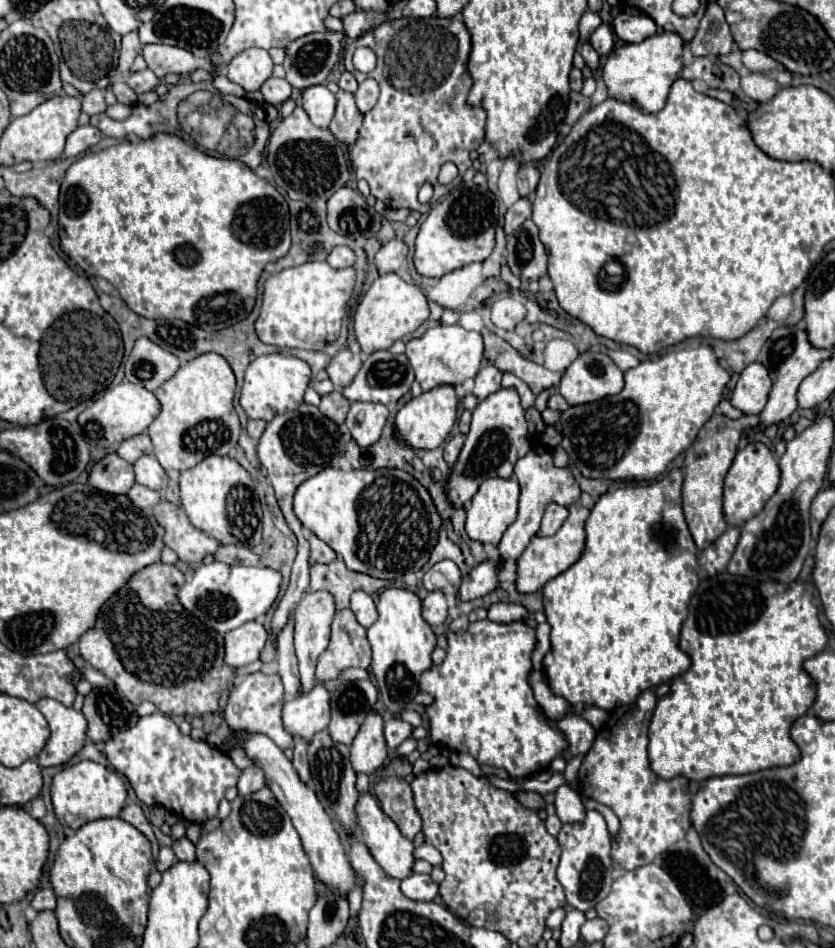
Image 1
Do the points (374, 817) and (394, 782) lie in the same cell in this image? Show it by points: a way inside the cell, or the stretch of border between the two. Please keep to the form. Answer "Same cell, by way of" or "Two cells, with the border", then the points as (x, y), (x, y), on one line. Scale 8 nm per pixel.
Two cells, with the border (372, 791), (376, 795), (385, 815), (388, 815), (395, 822), (403, 837), (412, 840)

